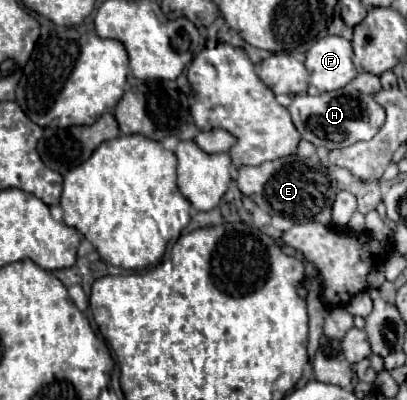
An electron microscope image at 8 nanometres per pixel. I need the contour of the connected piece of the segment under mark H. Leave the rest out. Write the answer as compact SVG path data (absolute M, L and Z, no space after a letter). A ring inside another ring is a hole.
M350 84L344 86L344 90L322 92L320 96L298 94L294 96L288 110L292 114L292 122L296 130L304 140L312 142L314 146L324 146L330 150L346 148L360 140L374 138L386 120L386 112L382 110L382 106L374 102L372 96L354 90Z

